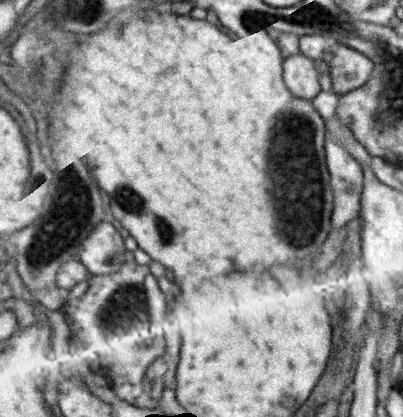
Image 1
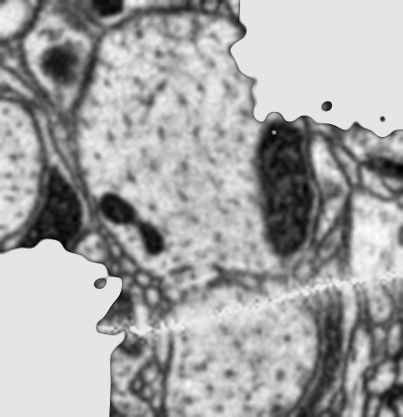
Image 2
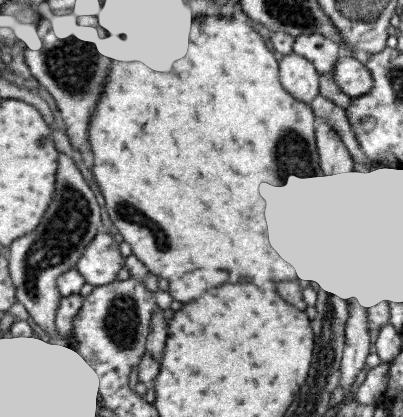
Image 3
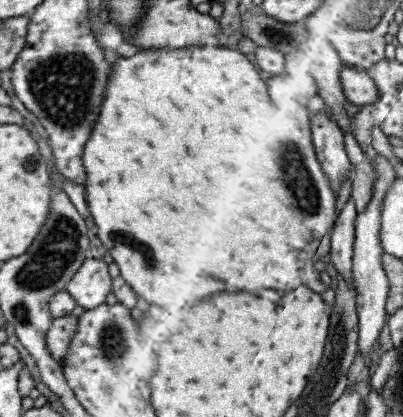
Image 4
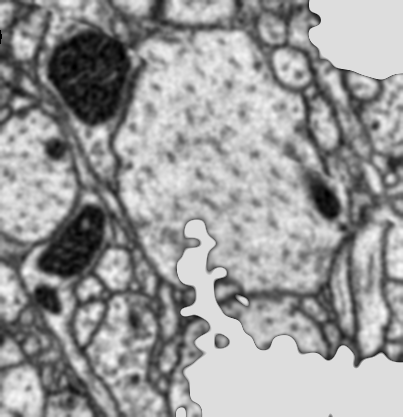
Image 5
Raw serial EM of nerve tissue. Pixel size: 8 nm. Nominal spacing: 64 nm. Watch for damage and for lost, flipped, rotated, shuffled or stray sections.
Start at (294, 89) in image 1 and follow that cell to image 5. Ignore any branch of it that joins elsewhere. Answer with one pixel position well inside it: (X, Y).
(291, 69)

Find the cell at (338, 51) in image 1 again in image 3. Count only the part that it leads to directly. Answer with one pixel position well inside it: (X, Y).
(353, 78)

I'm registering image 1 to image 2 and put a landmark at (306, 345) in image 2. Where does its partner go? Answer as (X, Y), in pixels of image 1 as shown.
(318, 336)

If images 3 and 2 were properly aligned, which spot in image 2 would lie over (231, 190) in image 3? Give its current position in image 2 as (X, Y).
(223, 191)

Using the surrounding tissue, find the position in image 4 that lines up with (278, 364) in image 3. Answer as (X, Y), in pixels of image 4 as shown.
(291, 343)

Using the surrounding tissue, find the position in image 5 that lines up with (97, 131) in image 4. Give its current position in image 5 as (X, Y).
(120, 115)

